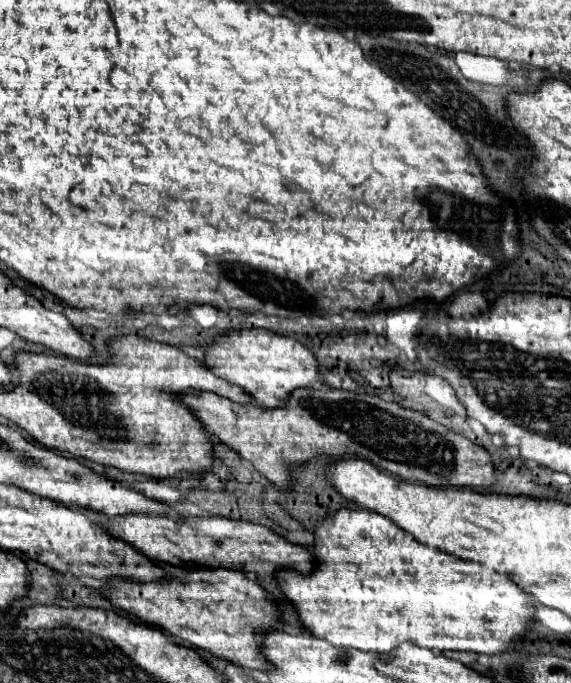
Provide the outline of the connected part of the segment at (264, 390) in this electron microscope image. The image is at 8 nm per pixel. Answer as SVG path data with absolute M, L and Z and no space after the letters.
M264 328L218 336L216 342L204 352L204 364L212 368L216 376L242 386L262 408L278 408L288 402L288 396L296 388L306 388L320 382L320 364L304 344Z

